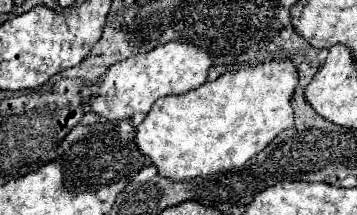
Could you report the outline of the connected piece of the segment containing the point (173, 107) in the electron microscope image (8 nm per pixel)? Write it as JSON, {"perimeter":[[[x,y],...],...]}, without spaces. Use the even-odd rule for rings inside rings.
{"perimeter":[[[288,58],[226,72],[188,94],[160,98],[136,128],[136,144],[162,176],[174,180],[238,168],[262,152],[282,130],[292,128],[290,100],[296,84],[298,70]]]}

